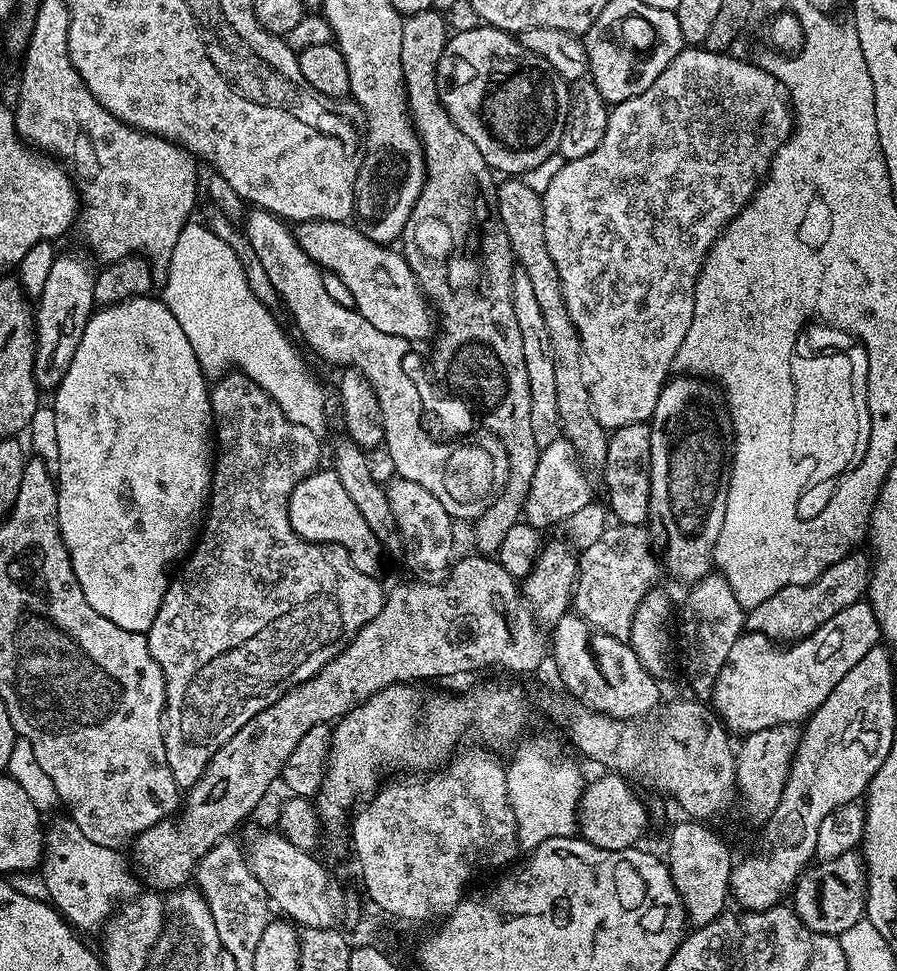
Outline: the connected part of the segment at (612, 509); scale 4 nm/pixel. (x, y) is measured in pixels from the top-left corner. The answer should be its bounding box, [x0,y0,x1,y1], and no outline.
[602,423,651,525]

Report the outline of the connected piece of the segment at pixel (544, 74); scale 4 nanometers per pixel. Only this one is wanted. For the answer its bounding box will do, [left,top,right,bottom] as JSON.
[436,26,569,178]

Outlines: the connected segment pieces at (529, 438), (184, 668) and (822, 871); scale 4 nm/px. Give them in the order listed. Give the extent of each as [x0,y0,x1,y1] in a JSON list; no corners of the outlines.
[[474,376,541,554],[146,370,386,790],[790,850,867,938]]

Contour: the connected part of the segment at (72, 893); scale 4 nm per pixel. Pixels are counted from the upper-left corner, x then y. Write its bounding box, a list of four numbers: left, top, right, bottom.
[42,818,138,933]

